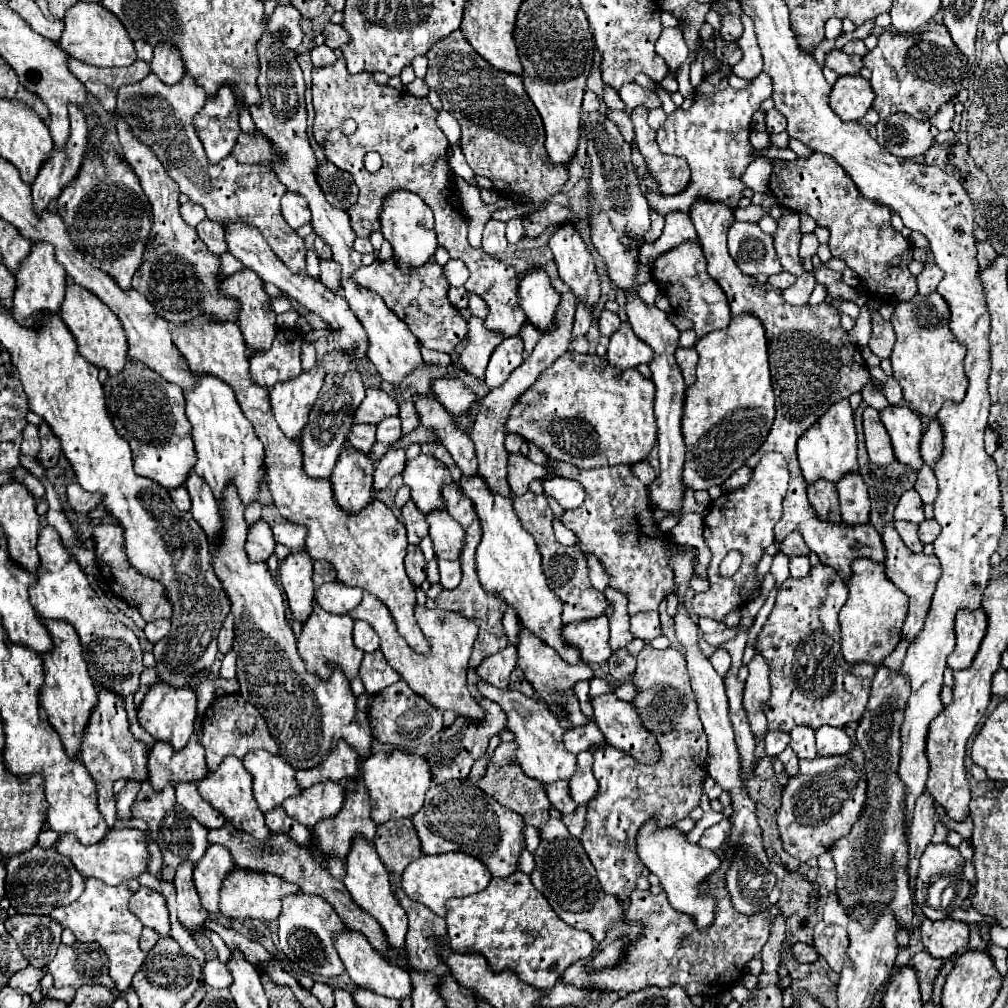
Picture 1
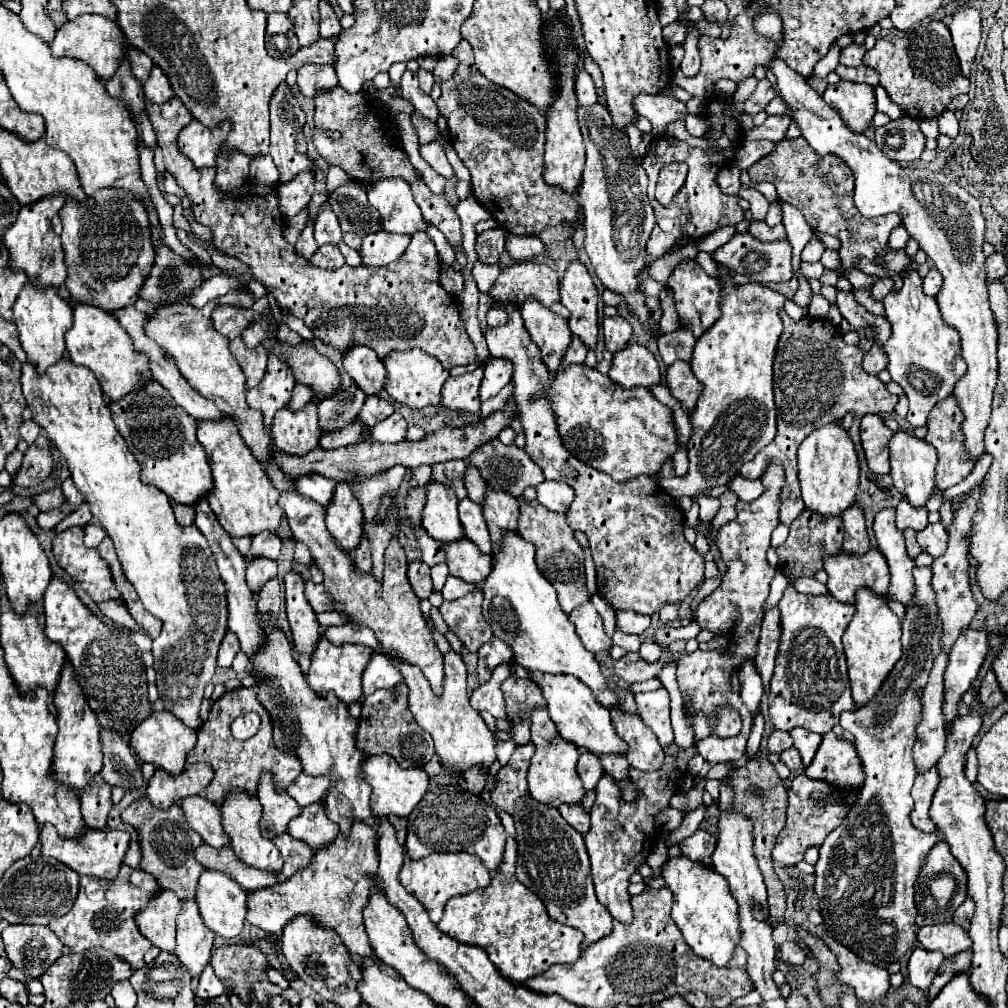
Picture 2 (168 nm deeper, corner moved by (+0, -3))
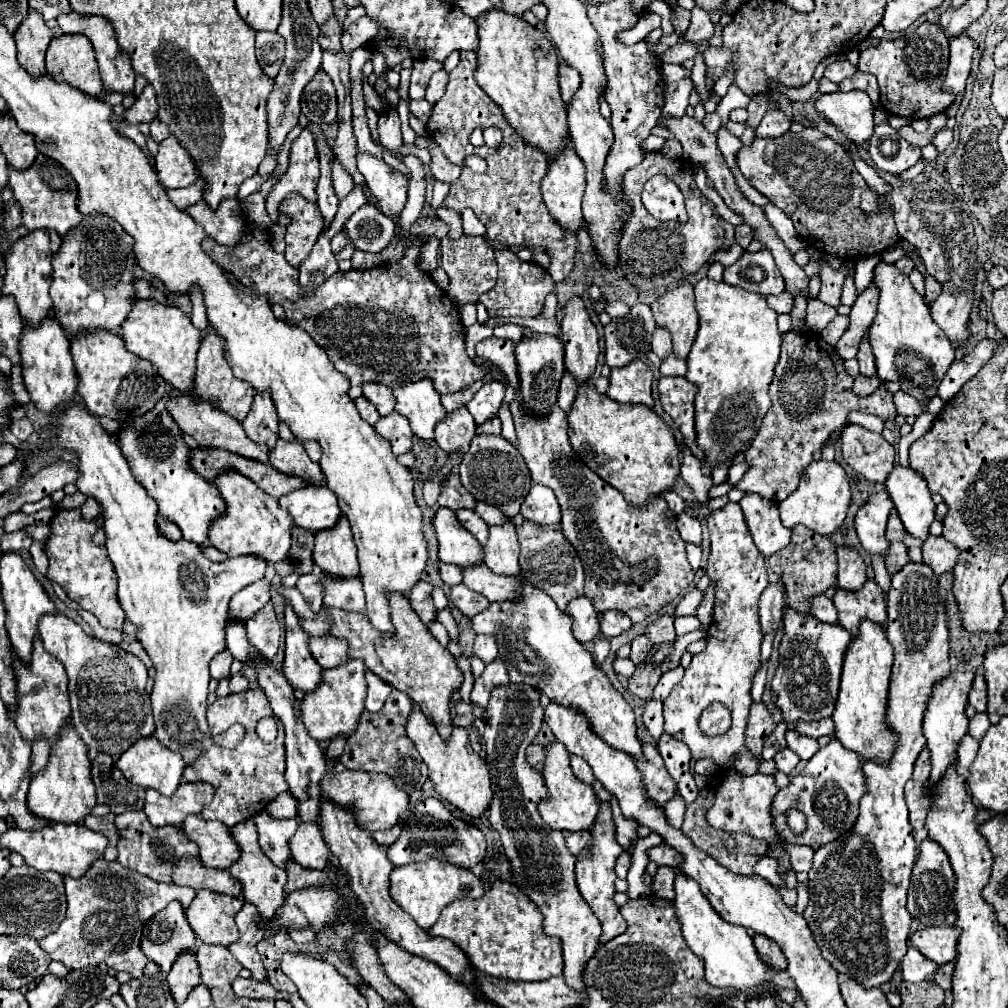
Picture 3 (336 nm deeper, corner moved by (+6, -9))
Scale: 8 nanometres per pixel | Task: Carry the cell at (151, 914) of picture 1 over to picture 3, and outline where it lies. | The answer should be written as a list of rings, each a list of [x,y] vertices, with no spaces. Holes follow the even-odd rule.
[[[170,902],[162,912],[148,920],[146,928],[142,952],[164,972],[170,972],[180,954],[196,952],[196,934],[188,926],[180,902]]]

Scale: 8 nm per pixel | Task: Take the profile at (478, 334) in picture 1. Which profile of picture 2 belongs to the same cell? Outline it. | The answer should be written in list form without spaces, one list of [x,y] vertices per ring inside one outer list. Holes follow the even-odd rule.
[[[476,368],[456,378],[448,378],[442,388],[442,404],[450,410],[464,410],[464,412],[478,412],[480,410],[480,382],[484,376],[484,368]]]

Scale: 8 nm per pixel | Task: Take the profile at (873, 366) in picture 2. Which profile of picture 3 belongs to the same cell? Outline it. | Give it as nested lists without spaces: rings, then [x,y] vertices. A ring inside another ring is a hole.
[[[858,376],[856,380],[854,380],[854,392],[858,394],[858,396],[870,396],[876,388],[880,386],[880,380],[876,378],[876,380],[864,380],[864,376]]]

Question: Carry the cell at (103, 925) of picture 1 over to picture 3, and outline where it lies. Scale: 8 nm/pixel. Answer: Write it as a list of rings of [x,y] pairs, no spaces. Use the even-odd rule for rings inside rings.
[[[104,858],[96,860],[80,878],[64,876],[64,886],[68,898],[66,918],[54,934],[40,940],[40,948],[52,960],[62,962],[70,970],[104,962],[106,966],[118,972],[128,972],[134,978],[142,978],[144,966],[148,964],[148,958],[140,950],[144,924],[172,900],[178,900],[187,909],[196,896],[192,888],[154,882],[124,868],[120,862],[108,862]]]

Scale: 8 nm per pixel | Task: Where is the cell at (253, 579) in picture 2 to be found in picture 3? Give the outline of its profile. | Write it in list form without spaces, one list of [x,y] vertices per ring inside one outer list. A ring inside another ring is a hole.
[[[266,578],[256,580],[256,582],[248,584],[248,588],[242,588],[236,596],[232,596],[230,608],[228,608],[228,620],[246,622],[268,600],[270,600],[270,582]]]

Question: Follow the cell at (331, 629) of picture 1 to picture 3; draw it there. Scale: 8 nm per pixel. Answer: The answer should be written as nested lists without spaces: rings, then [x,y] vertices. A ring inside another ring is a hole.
[[[348,660],[342,666],[324,670],[324,682],[316,692],[310,696],[304,696],[302,704],[302,722],[308,730],[308,734],[322,744],[330,744],[334,738],[344,736],[348,738],[364,712],[364,700],[366,700],[366,680],[364,680],[366,668],[358,660]]]

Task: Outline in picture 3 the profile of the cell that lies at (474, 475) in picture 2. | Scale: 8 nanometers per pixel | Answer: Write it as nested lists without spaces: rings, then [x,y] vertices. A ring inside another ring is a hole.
[[[476,504],[476,514],[480,514],[488,526],[498,526],[508,522],[508,516],[490,504]]]

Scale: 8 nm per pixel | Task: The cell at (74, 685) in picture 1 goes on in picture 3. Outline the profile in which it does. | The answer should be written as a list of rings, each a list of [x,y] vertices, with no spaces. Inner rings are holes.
[[[72,724],[64,728],[60,734],[60,744],[56,744],[56,752],[50,752],[48,766],[32,776],[30,790],[28,790],[28,812],[46,820],[46,822],[64,822],[64,824],[80,824],[86,814],[92,812],[96,806],[96,792],[90,776],[90,760],[88,760],[88,748],[76,736],[76,730]]]

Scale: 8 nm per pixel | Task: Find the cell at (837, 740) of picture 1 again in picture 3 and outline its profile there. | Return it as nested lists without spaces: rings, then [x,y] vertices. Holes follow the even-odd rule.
[[[832,738],[824,748],[820,748],[804,766],[802,774],[790,780],[790,786],[780,788],[778,794],[772,800],[772,818],[774,828],[788,844],[800,844],[810,846],[812,850],[818,850],[820,846],[838,840],[846,832],[852,830],[858,818],[858,804],[860,798],[866,794],[866,778],[862,772],[862,760],[854,752],[848,752],[836,738]],[[788,808],[796,808],[806,814],[808,828],[804,834],[796,836],[786,826],[784,812]]]

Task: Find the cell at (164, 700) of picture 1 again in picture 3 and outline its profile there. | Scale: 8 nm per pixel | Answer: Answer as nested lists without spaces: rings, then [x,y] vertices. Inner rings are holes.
[[[154,736],[132,744],[132,748],[118,758],[116,766],[132,784],[158,790],[164,796],[176,792],[184,772],[184,760],[168,752]]]

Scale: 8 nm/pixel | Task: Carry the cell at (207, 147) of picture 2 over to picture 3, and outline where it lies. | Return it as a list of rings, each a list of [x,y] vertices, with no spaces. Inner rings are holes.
[[[170,136],[158,144],[154,168],[166,188],[186,188],[196,182],[196,168],[192,168],[188,152],[184,152]]]

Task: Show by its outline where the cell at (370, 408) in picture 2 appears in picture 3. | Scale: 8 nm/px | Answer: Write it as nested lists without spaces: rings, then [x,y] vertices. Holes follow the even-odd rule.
[[[360,396],[358,400],[356,400],[356,408],[358,408],[358,414],[360,414],[360,418],[362,420],[366,420],[370,426],[374,426],[376,422],[378,422],[378,418],[380,418],[380,414],[378,414],[378,410],[364,398],[364,396]]]

